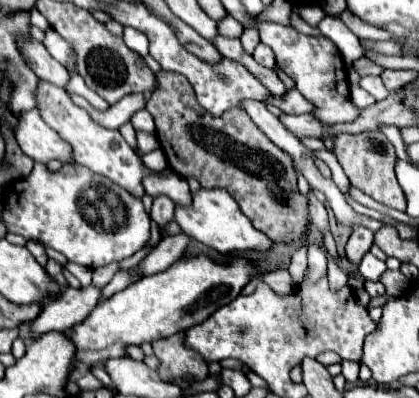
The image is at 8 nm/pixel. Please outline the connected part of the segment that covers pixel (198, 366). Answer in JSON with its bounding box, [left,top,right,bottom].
[153,334,207,380]

